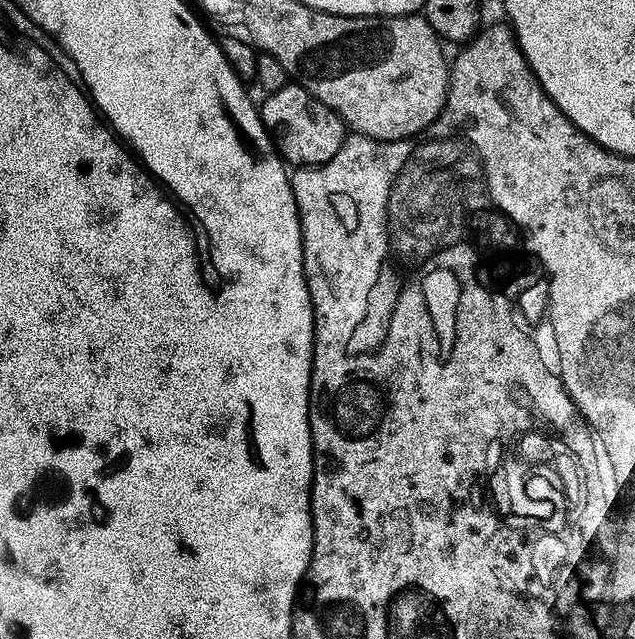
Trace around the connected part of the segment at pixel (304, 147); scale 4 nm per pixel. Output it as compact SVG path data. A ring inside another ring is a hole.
M288 82L281 90L264 95L258 105L259 116L271 135L275 151L291 166L314 166L329 162L337 150L341 150L345 139L343 119L325 102L313 98L309 90L299 84Z

